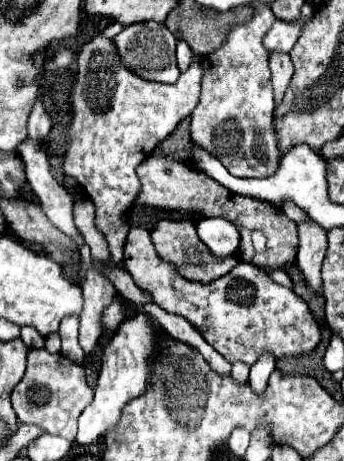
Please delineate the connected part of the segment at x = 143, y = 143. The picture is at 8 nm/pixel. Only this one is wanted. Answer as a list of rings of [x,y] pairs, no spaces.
[[[94,36],[86,42],[78,54],[78,78],[72,90],[72,124],[68,132],[68,150],[64,158],[64,174],[84,186],[88,198],[96,208],[94,224],[104,234],[110,250],[110,260],[92,260],[82,284],[84,310],[80,316],[80,346],[90,354],[102,334],[102,312],[110,306],[116,288],[104,278],[102,268],[120,266],[124,260],[124,242],[130,226],[126,224],[126,212],[134,204],[140,192],[140,180],[136,168],[148,158],[156,146],[172,134],[172,130],[188,118],[200,100],[200,56],[188,72],[180,74],[176,84],[148,82],[132,74],[122,62],[116,44],[110,38]]]

